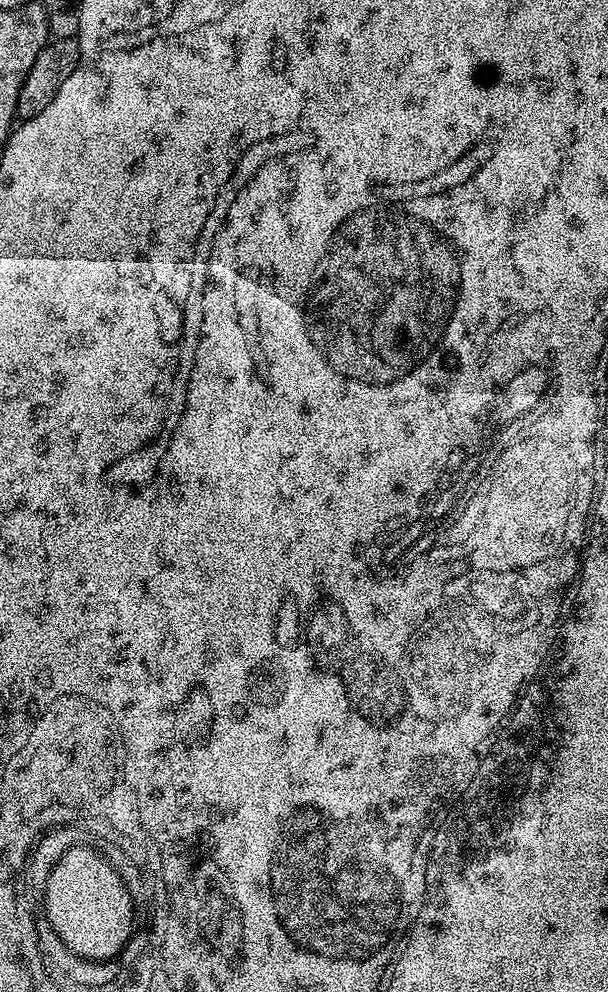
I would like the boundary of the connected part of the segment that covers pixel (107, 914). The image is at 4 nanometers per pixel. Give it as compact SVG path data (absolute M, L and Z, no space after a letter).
M68 848L46 878L44 913L65 948L83 960L114 960L134 931L134 909L124 880L95 848Z

